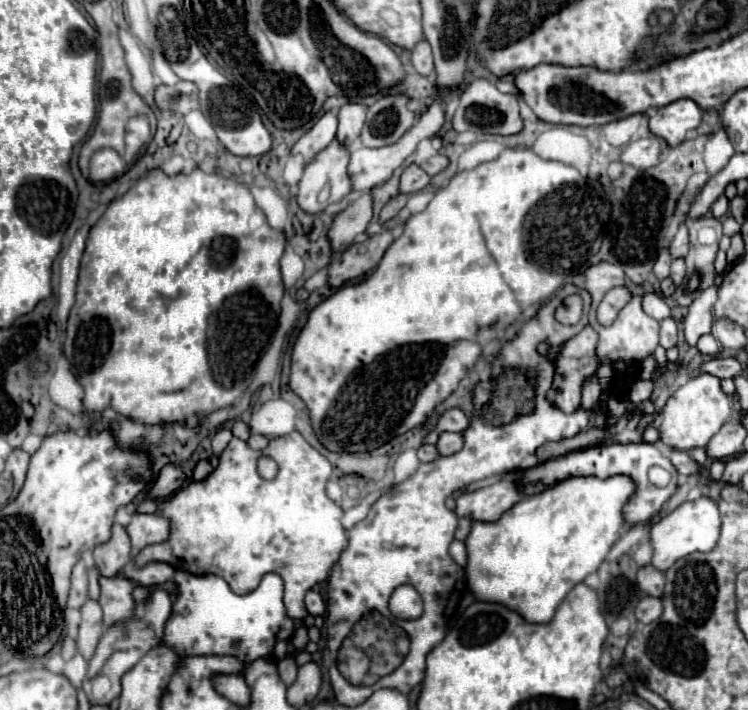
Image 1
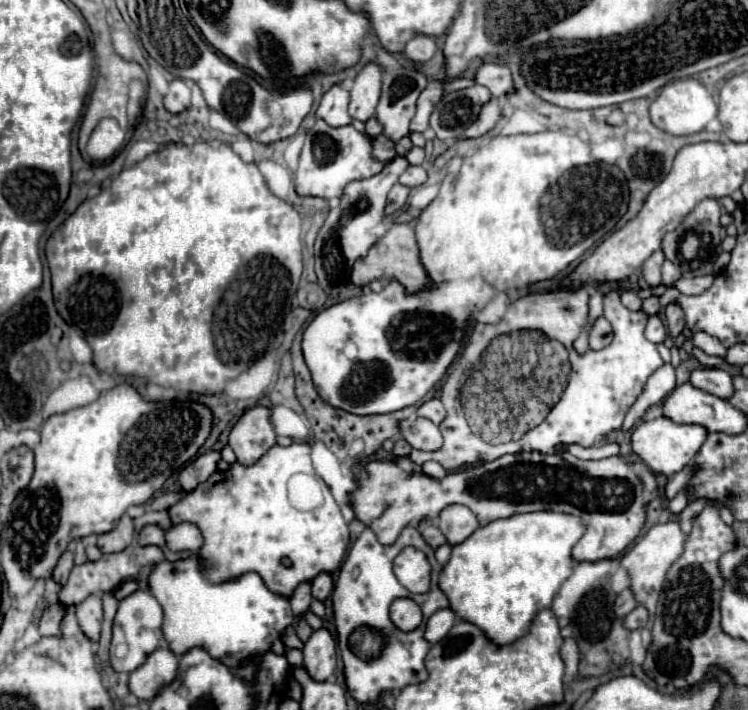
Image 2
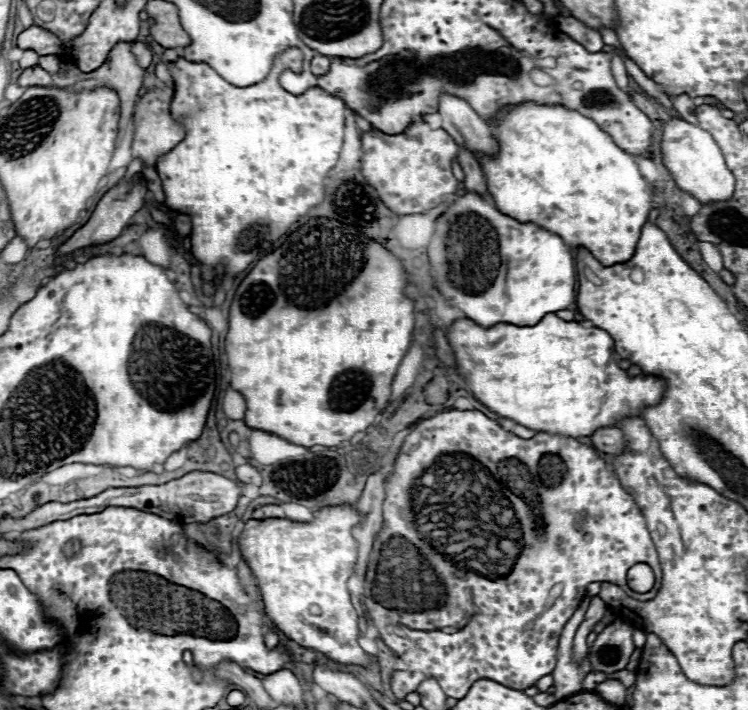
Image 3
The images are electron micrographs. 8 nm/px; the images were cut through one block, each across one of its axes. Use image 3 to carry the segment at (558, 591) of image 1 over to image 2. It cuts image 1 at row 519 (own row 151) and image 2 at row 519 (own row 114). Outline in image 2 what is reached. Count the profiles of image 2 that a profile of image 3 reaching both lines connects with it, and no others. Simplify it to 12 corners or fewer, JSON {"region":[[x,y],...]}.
{"region":[[582,518],[480,526],[440,572],[462,620],[512,644],[574,570]]}

